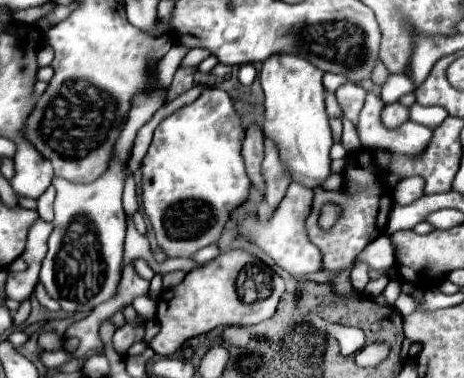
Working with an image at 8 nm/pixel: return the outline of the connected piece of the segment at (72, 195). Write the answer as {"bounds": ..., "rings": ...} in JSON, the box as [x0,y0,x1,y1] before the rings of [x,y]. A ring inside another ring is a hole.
{"bounds":[39,94,163,314],"rings":[[[139,94],[133,100],[133,108],[115,144],[115,156],[109,170],[91,184],[71,184],[61,178],[53,178],[57,190],[55,200],[55,230],[49,236],[49,252],[43,260],[39,282],[45,286],[47,294],[55,298],[61,308],[69,314],[91,312],[97,304],[115,296],[121,280],[121,260],[123,260],[123,238],[127,220],[121,206],[123,194],[123,168],[129,160],[133,140],[137,130],[159,110],[163,104],[161,94]]]}

